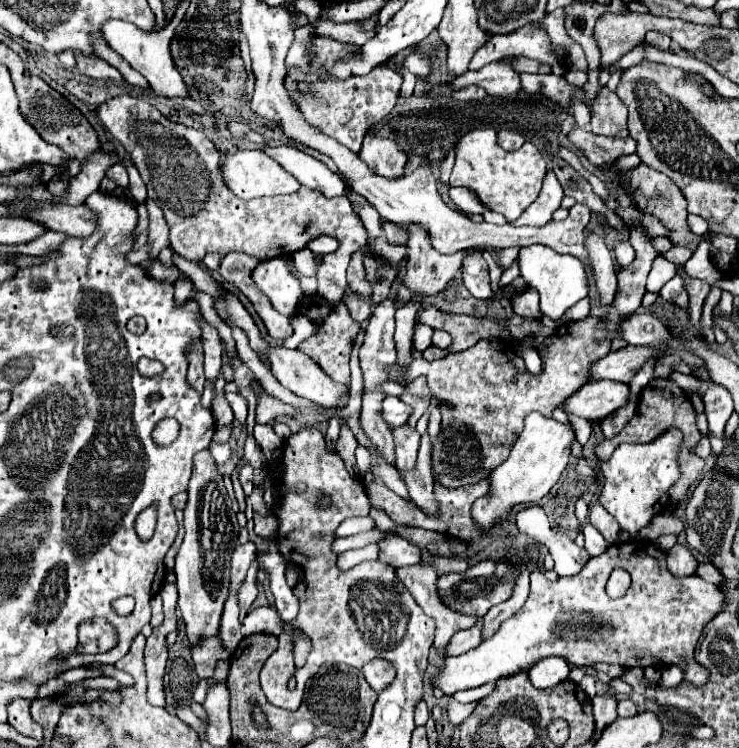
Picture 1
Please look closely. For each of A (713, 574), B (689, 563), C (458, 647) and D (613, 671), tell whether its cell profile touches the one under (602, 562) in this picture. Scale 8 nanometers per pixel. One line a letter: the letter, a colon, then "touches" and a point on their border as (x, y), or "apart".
A: touches (706, 580)
B: touches (671, 572)
C: touches (465, 652)
D: touches (608, 663)

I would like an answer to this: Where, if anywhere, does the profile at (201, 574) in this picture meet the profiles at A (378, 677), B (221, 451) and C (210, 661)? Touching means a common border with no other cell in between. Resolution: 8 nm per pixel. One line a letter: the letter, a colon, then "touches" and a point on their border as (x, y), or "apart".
A: apart
B: touches (212, 456)
C: touches (203, 639)

